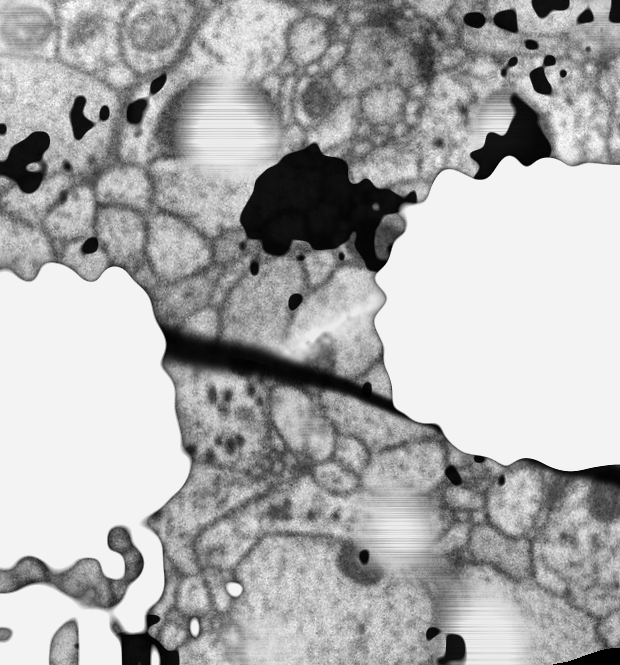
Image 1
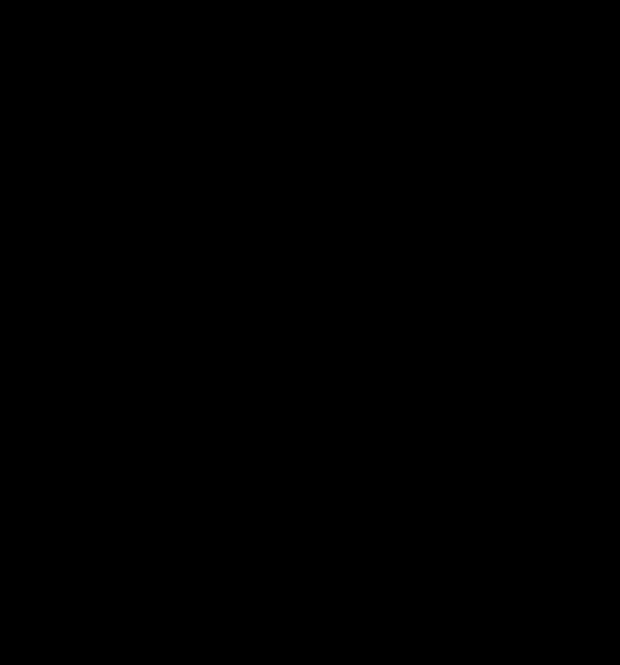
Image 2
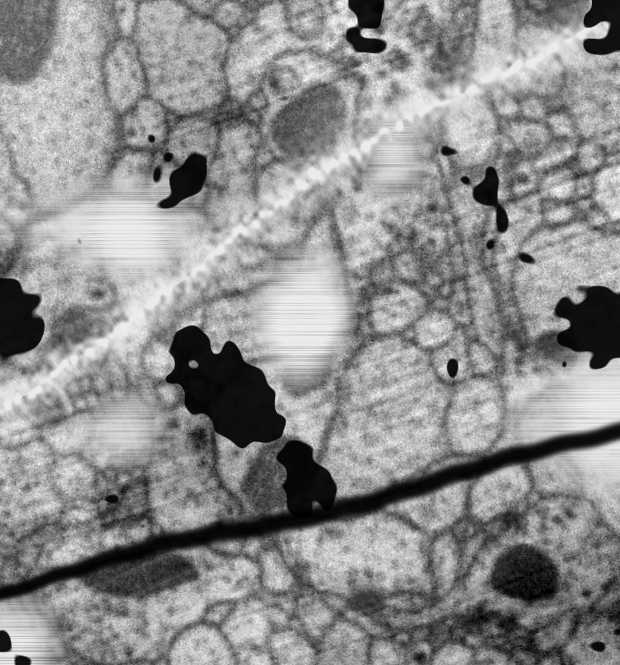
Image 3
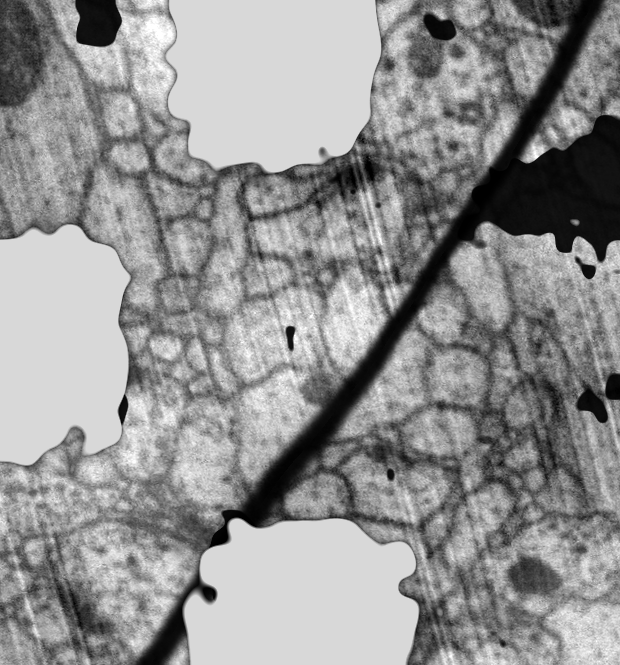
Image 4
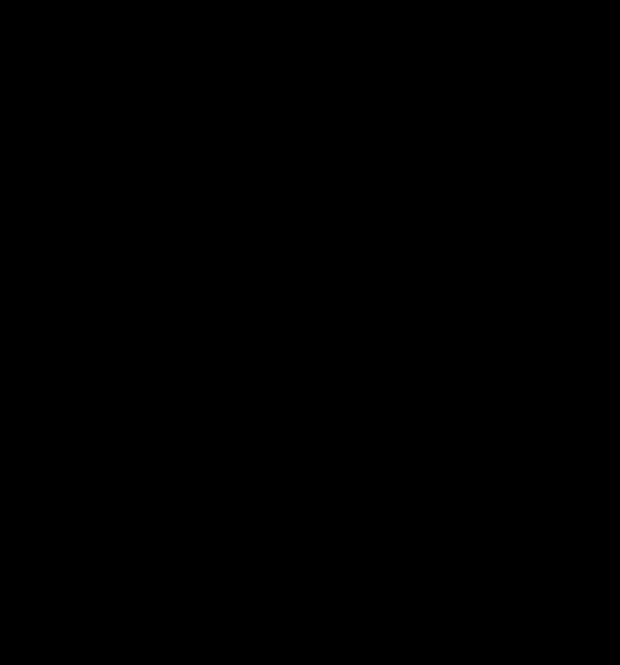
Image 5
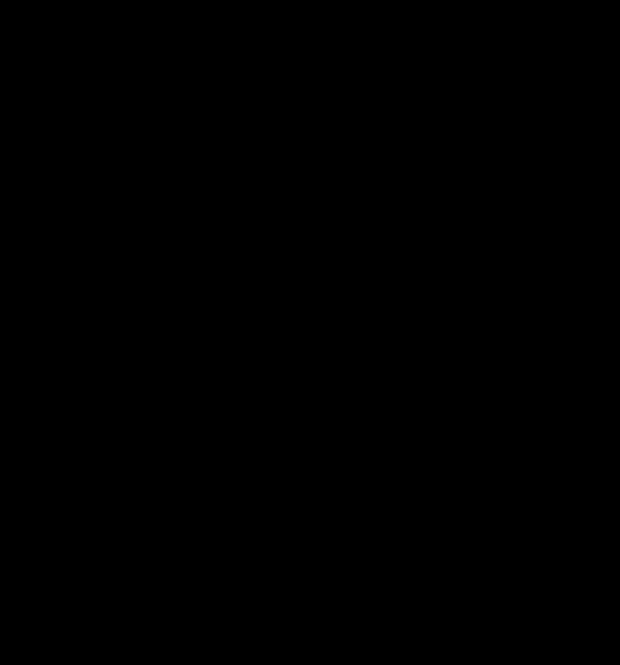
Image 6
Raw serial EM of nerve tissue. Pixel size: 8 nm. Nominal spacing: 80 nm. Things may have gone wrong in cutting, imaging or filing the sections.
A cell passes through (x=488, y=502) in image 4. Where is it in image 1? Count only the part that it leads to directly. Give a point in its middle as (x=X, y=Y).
(x=511, y=502)

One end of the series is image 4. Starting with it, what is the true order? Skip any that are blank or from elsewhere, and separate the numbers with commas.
4, 3, 1

